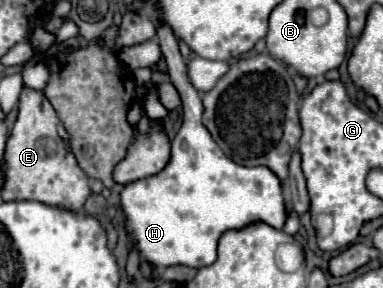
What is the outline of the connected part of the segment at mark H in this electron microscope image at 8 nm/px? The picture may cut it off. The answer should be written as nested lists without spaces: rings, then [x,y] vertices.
[[[156,18],[156,36],[168,64],[170,82],[182,96],[184,122],[174,138],[168,166],[160,174],[126,184],[120,194],[122,208],[126,212],[130,240],[150,264],[204,268],[214,262],[218,238],[226,230],[244,228],[252,222],[266,222],[282,230],[288,220],[286,198],[280,178],[266,166],[240,166],[220,150],[200,120],[202,102],[188,80],[186,62],[178,50],[178,38],[160,18]]]

